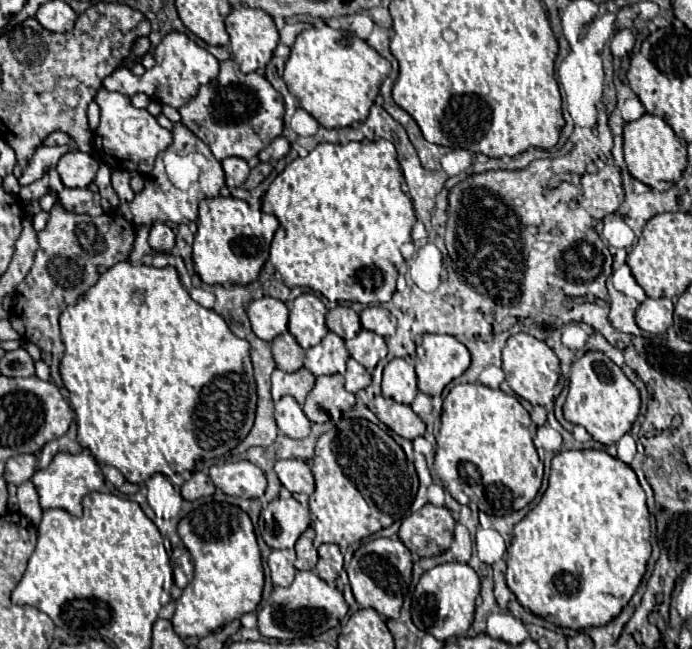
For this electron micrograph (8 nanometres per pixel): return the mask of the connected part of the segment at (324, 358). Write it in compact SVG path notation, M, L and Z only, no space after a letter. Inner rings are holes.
M328 332L318 346L306 350L304 368L310 370L314 376L345 374L348 358L350 356L344 346L344 340L334 332Z

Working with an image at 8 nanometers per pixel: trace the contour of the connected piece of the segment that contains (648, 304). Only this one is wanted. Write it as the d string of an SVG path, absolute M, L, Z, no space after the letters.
M646 298L636 310L636 324L650 334L666 334L672 324L674 304L668 298Z

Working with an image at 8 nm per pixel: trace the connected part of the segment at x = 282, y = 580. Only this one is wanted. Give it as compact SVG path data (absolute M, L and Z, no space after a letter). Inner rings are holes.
M272 550L268 558L268 566L270 566L272 582L276 586L290 586L290 582L296 576L294 560L296 560L294 550Z

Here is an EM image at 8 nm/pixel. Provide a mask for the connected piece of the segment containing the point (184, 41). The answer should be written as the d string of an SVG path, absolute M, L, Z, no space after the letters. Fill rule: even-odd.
M166 34L166 38L162 38L162 42L154 48L154 58L154 68L146 70L142 76L134 76L128 68L118 68L114 70L114 74L110 74L110 78L106 78L106 82L102 82L102 86L110 92L120 92L126 96L144 92L146 96L150 96L150 100L180 108L198 94L198 88L202 84L208 84L218 76L218 60L186 34Z

